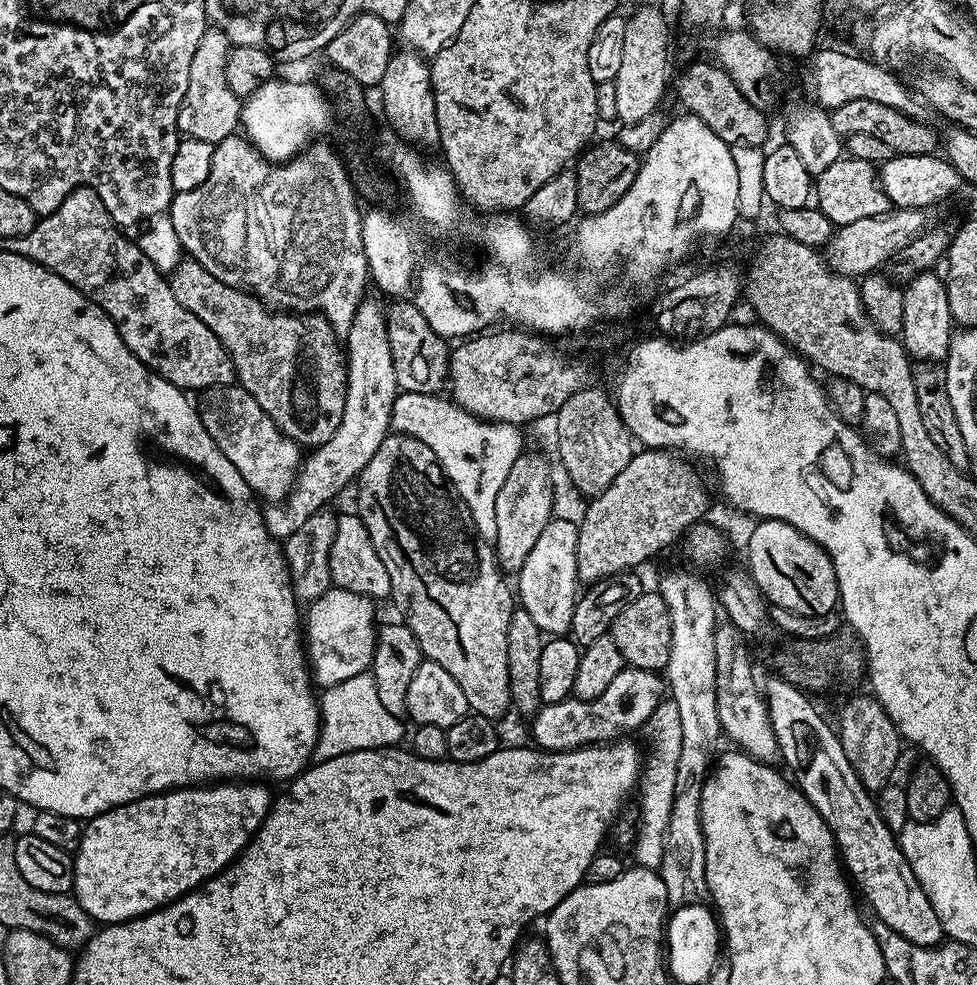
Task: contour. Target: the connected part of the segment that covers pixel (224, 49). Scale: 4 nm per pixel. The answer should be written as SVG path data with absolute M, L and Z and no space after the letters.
M209 27L194 50L194 62L190 62L190 78L186 94L178 110L177 129L187 138L198 138L214 146L227 136L233 135L242 124L242 100L227 85L226 64L230 51L230 42L219 28Z

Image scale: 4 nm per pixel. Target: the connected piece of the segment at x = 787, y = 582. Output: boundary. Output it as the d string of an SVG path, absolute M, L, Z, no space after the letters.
M760 520L748 536L748 565L753 582L769 605L777 604L798 615L837 611L840 595L834 566L822 546L781 520Z

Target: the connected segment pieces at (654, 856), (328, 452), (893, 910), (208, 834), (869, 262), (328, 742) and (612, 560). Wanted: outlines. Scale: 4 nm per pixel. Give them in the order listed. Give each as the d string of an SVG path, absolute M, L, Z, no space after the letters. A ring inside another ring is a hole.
M671 698L665 699L654 710L646 725L652 731L652 753L647 753L642 764L642 779L638 785L640 796L640 820L634 841L636 848L635 863L641 868L659 869L664 849L664 831L670 822L670 812L674 806L674 782L678 754L682 746L682 722L678 718L678 710Z
M366 298L358 306L358 310L352 319L352 325L346 333L346 363L348 365L348 389L346 390L346 402L342 422L338 430L334 430L334 438L330 442L320 445L319 448L309 451L303 457L300 471L296 474L296 481L292 484L292 491L288 493L283 502L272 502L263 509L266 530L269 534L283 542L287 540L306 518L310 518L315 512L325 507L327 500L332 500L348 483L355 481L360 471L374 458L374 450L382 446L382 442L390 435L392 428L392 407L398 395L396 379L394 378L394 358L390 358L390 338L386 330L386 308L382 303Z
M779 674L763 681L762 691L768 706L768 717L780 747L779 759L790 773L801 794L818 810L836 838L836 846L847 875L864 891L872 916L881 920L906 942L935 948L945 939L944 927L926 898L926 890L914 878L906 854L902 854L897 833L884 821L873 793L858 778L846 750L842 750L837 729L824 721L824 716L807 700L805 693Z
M216 782L211 786L193 786L190 788L178 788L171 792L159 792L156 796L144 796L141 800L135 800L129 804L119 804L117 808L111 808L91 817L83 825L80 834L80 844L74 853L72 869L74 870L74 882L72 892L76 901L86 910L86 914L92 917L97 925L124 924L128 920L136 920L139 916L145 916L147 912L153 912L156 908L163 908L171 900L177 900L188 892L193 892L201 884L218 875L222 869L228 867L252 840L253 834L262 826L262 822L272 809L273 793L268 793L269 785L264 782Z
M893 207L881 216L858 218L858 222L839 225L826 245L828 267L853 278L863 278L869 272L877 271L880 264L885 265L898 249L925 231L924 215L919 208Z
M371 671L363 672L362 674L354 674L354 678L346 678L346 682L338 682L334 686L323 689L319 693L318 703L320 706L320 737L316 740L316 750L314 753L315 759L317 761L329 760L330 758L338 758L338 754L350 754L354 750L370 750L371 748L390 748L401 743L400 739L405 739L406 728L404 728L400 723L402 723L401 717L391 716L390 713L386 710L386 706L382 706L382 701L378 699L378 686L374 682Z
M644 448L637 451L630 458L630 462L626 462L626 467L622 469L622 474L618 474L618 478L614 478L614 482L610 482L610 486L606 486L606 490L602 490L602 494L591 497L587 501L588 509L584 512L584 517L579 517L578 520L578 574L580 580L585 585L591 586L597 580L605 580L607 576L613 576L619 572L639 569L639 564L647 562L651 556L659 554L663 548L668 548L672 543L679 541L684 533L692 527L693 524L703 521L704 516L708 512L708 488L704 485L704 480L691 468L689 461L683 455L677 454L675 451L666 448Z

